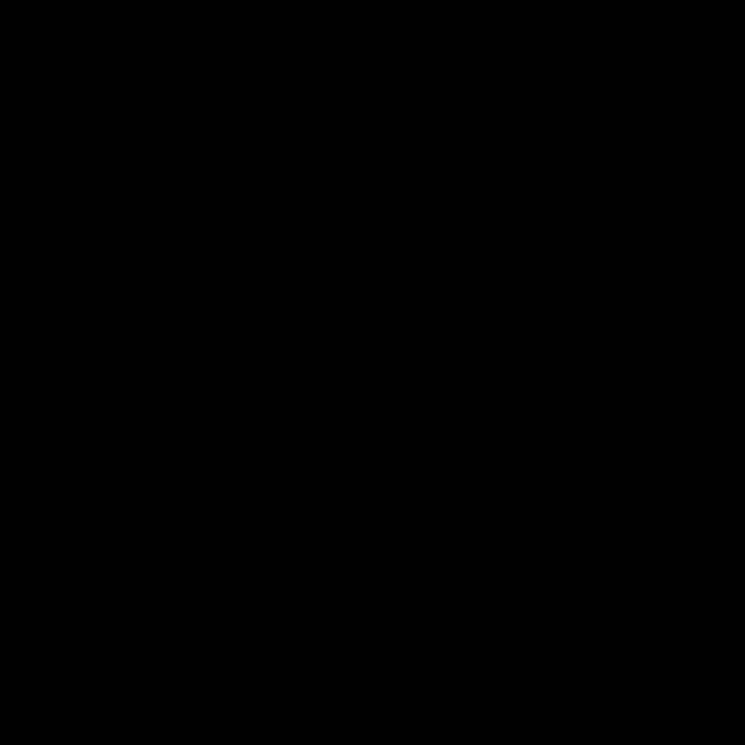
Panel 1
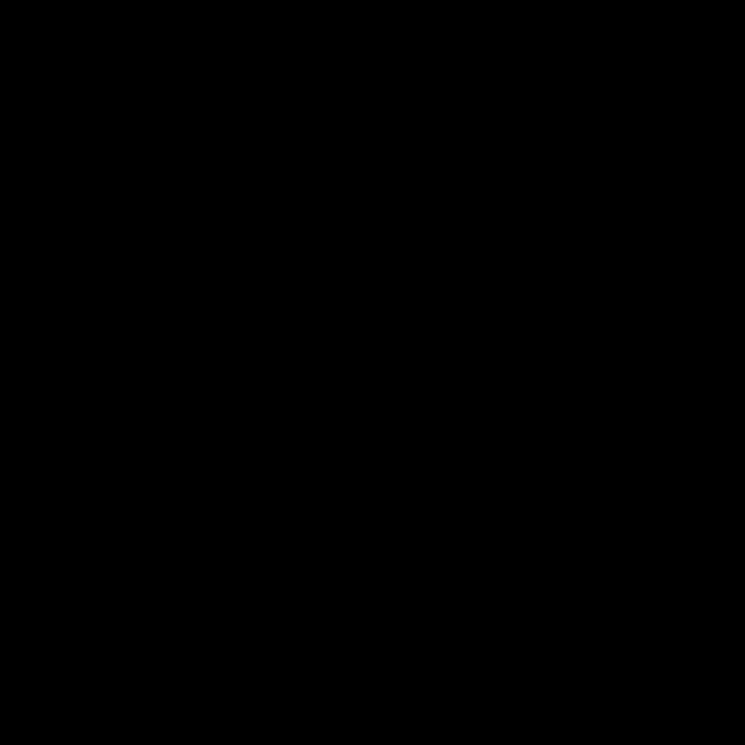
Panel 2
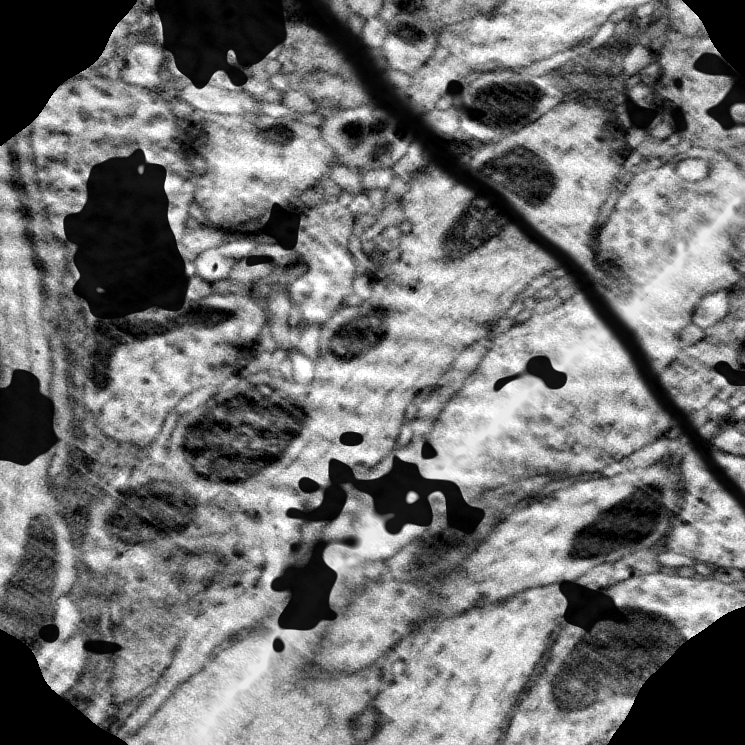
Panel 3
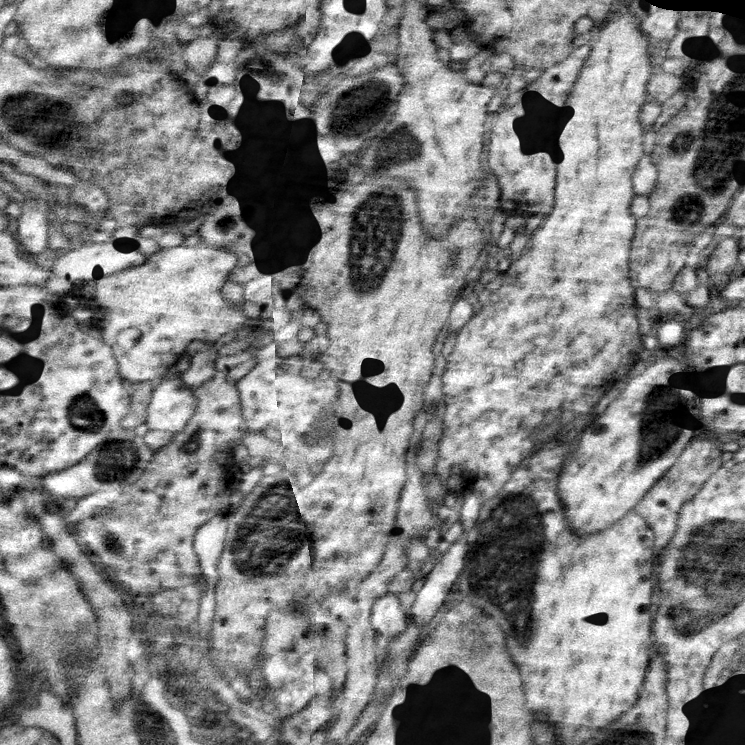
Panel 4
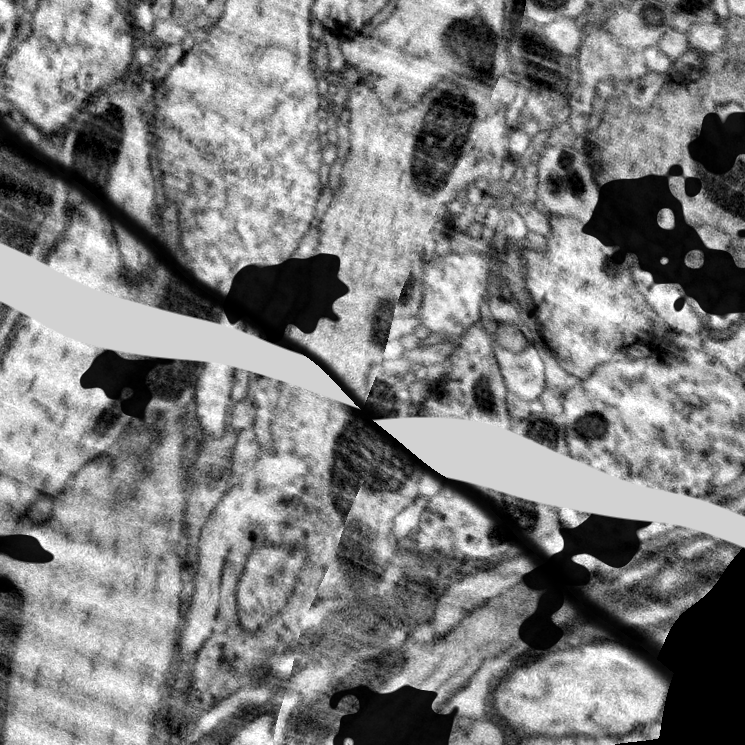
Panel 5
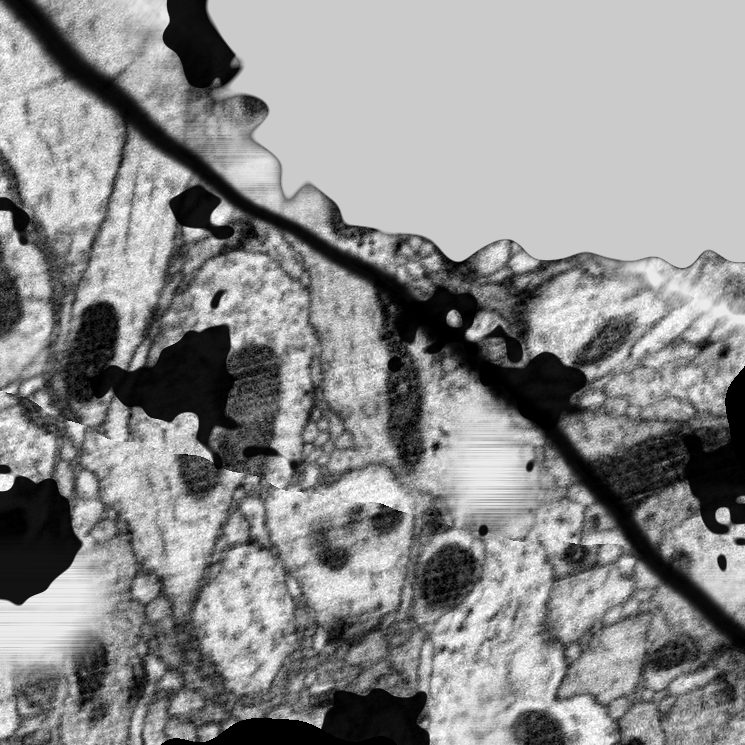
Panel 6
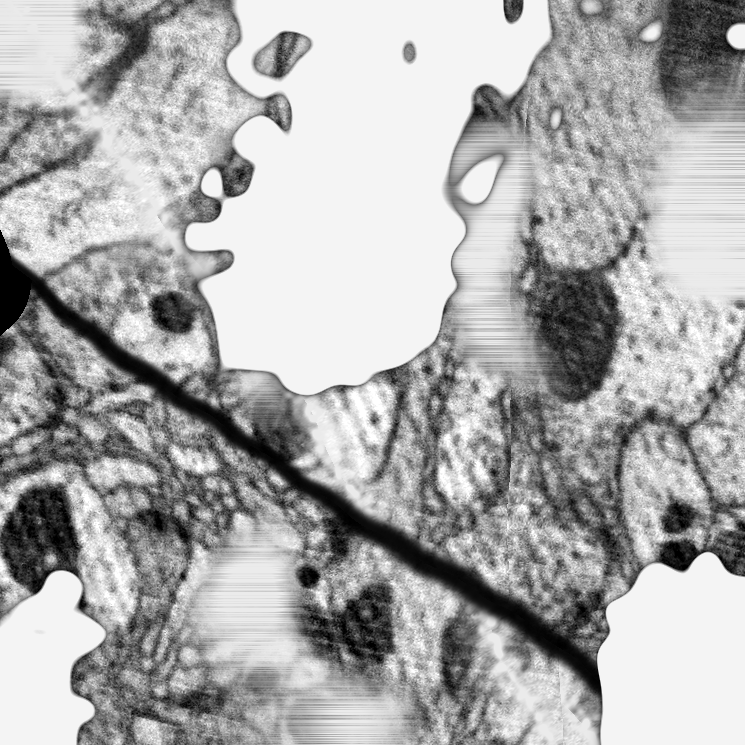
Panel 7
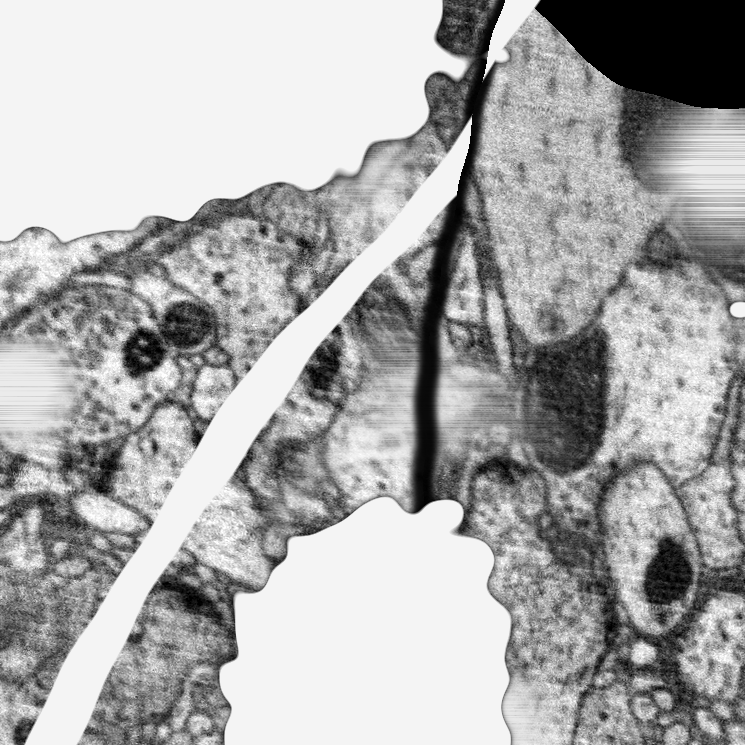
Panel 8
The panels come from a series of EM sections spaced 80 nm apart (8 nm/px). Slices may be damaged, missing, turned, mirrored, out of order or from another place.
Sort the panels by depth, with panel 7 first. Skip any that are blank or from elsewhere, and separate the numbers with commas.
7, 8, 4, 5, 3, 6

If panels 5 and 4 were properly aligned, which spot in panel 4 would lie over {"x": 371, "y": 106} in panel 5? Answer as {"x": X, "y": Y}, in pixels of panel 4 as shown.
{"x": 450, "y": 255}

